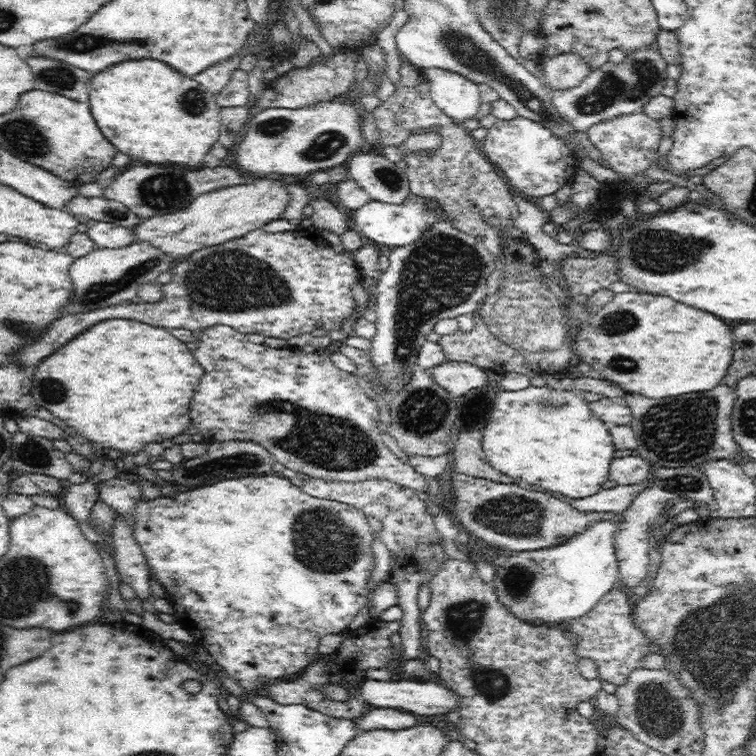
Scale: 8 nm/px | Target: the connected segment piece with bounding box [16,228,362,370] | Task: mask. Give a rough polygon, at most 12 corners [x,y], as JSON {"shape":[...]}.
{"shape":[[262,228],[175,262],[162,300],[64,314],[30,370],[90,326],[349,328],[348,250]]}

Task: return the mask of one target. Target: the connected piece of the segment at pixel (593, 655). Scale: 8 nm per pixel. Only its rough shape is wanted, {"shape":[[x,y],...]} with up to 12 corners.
{"shape":[[607,592],[566,626],[598,678],[623,683],[655,652],[626,594]]}

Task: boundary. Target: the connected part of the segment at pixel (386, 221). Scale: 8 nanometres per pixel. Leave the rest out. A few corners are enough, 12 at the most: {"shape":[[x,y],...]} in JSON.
{"shape":[[371,200],[351,226],[391,249],[416,242],[436,222],[429,200]]}

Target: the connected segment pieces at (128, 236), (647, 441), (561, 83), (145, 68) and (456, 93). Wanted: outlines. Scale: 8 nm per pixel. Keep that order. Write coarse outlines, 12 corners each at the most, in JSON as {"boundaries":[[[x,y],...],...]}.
{"boundaries":[[[90,219],[83,228],[100,249],[136,241],[134,229]],[[724,384],[682,398],[626,392],[651,470],[738,448]],[[572,53],[543,56],[552,92],[575,88],[592,72]],[[158,60],[96,74],[110,144],[198,168],[216,95]],[[426,69],[430,97],[452,120],[474,118],[478,85]]]}

